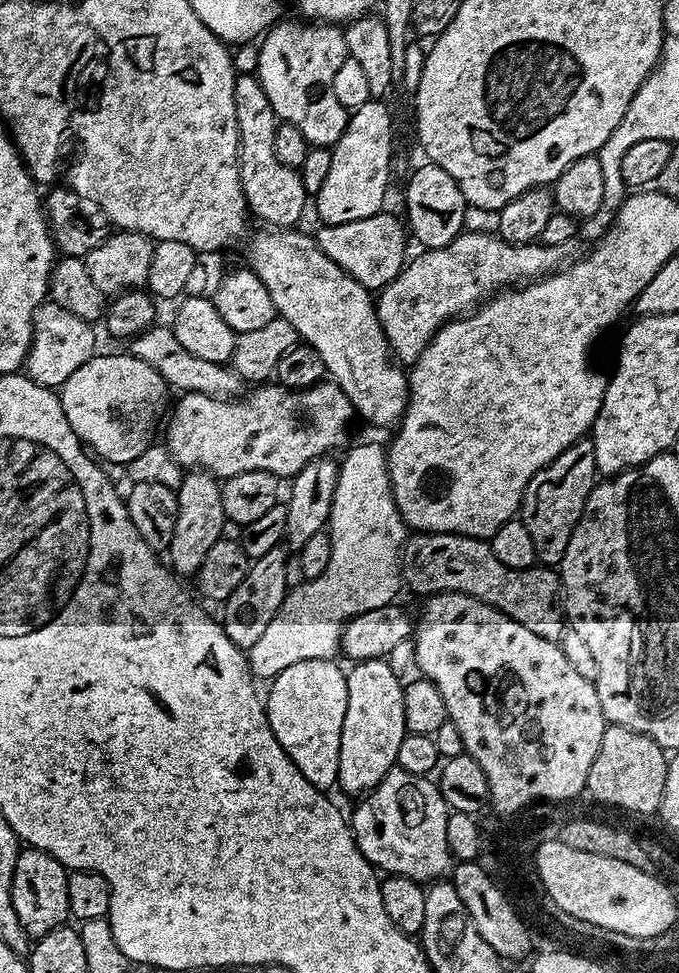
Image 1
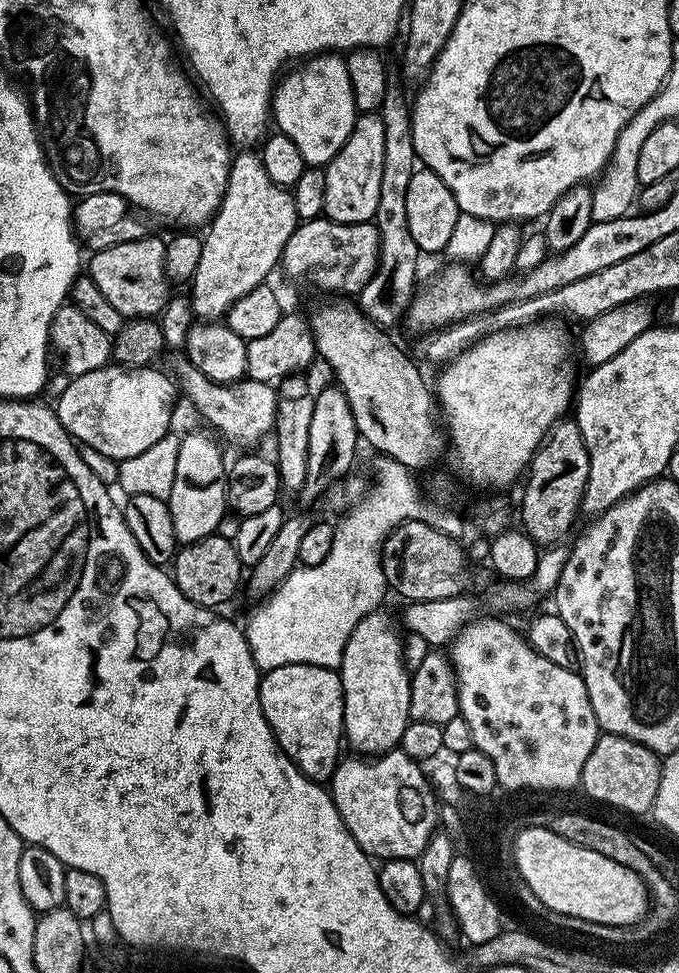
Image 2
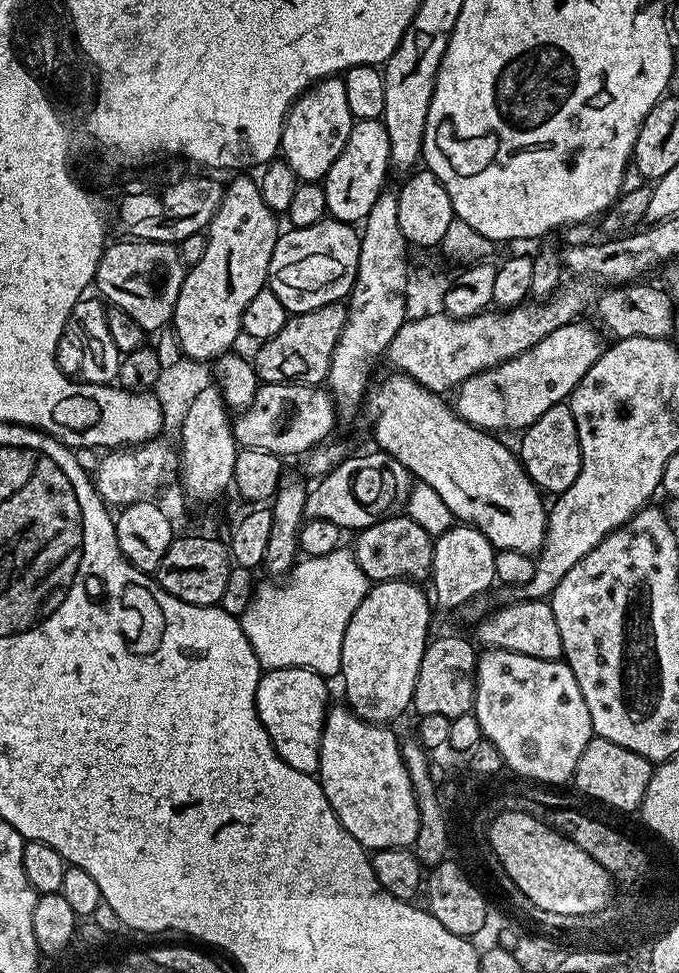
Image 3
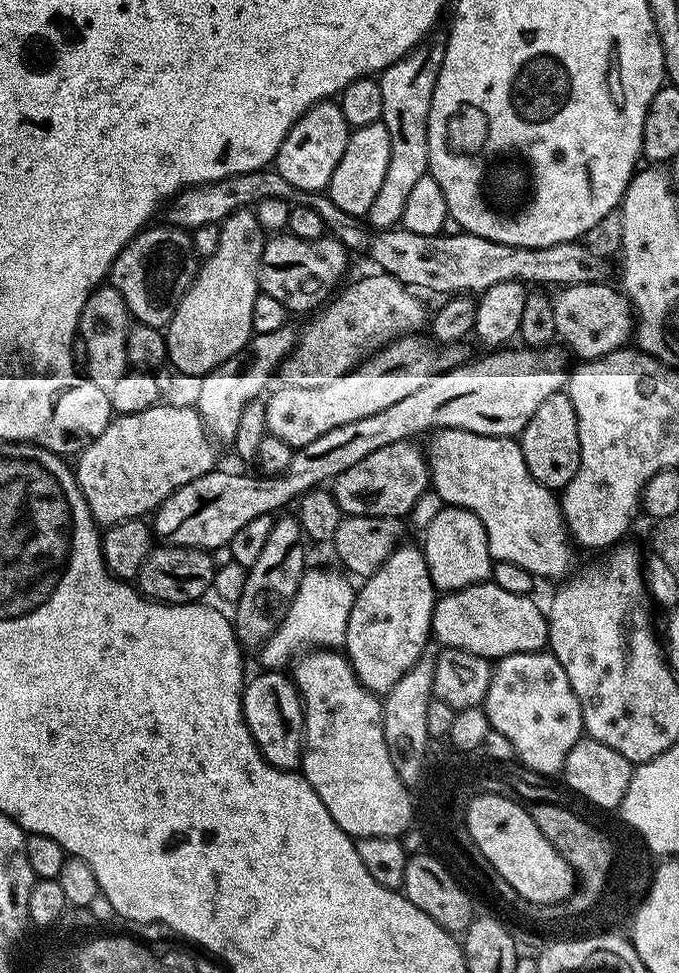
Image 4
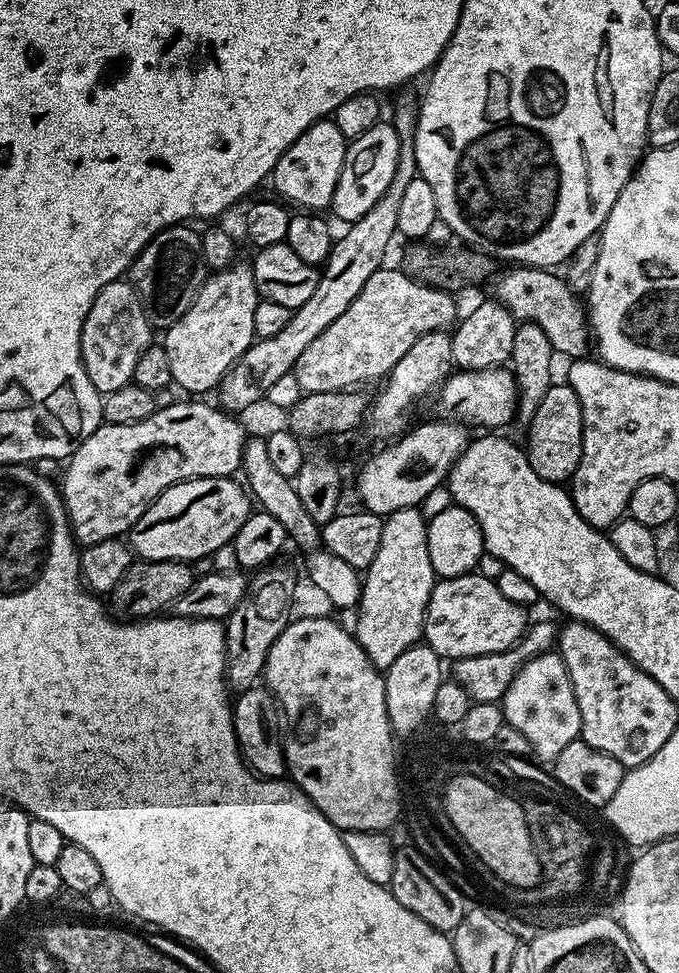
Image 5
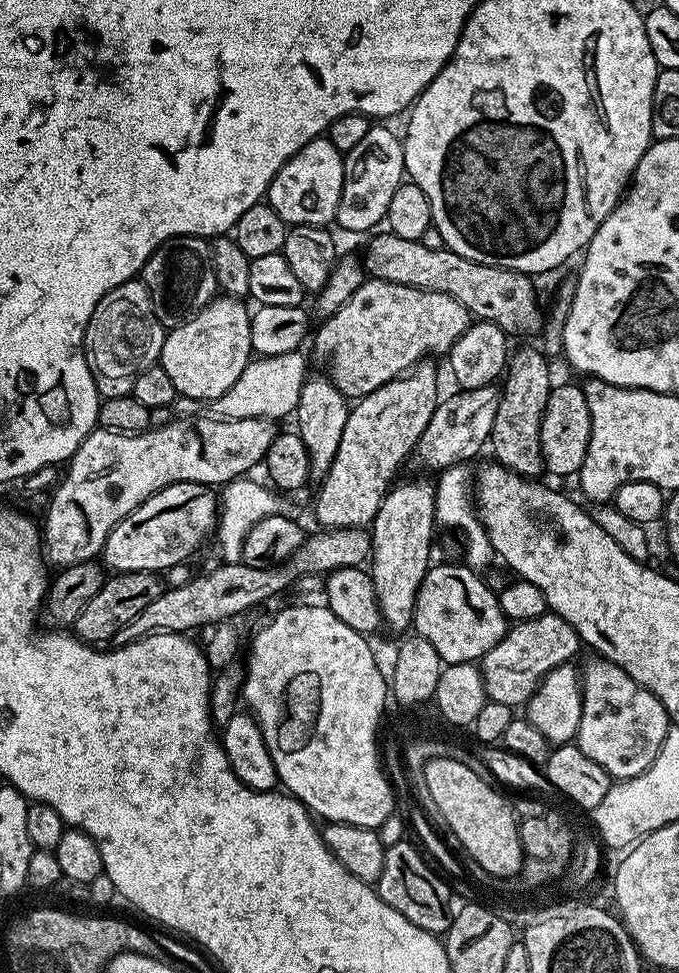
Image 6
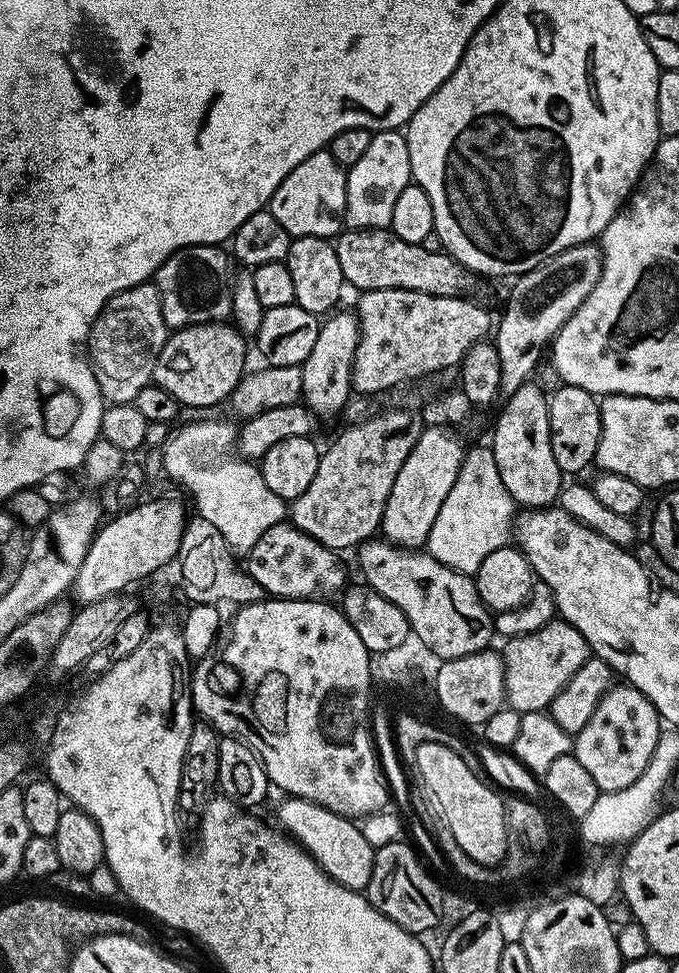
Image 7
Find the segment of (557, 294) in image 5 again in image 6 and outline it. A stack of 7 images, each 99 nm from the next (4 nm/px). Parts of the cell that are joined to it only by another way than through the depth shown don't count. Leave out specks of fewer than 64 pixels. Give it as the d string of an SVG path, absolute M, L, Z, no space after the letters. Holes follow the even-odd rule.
M387 230L381 232L381 236L373 235L371 237L373 240L369 242L364 256L362 255L364 271L371 279L450 294L450 298L462 302L462 306L466 306L477 321L497 324L507 334L513 334L513 332L539 333L541 331L542 308L540 312L540 300L536 297L536 288L532 285L533 277L529 273L506 270L498 266L486 266L482 262L470 262L470 258L462 258L462 254L454 254L449 248L430 250L430 246L426 246L421 240L398 238Z

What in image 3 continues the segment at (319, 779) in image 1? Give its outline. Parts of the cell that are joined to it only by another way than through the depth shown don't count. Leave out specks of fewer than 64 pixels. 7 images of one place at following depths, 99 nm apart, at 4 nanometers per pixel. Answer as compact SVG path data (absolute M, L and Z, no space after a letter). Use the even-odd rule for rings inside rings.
M269 668L261 675L256 687L256 712L268 737L272 739L277 753L285 758L293 758L299 752L315 757L320 746L320 735L324 733L324 718L328 700L329 681L310 668Z

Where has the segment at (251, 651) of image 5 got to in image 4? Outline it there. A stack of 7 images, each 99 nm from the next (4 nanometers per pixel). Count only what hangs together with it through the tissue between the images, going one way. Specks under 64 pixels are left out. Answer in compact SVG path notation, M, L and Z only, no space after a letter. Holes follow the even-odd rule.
M282 514L273 521L265 548L254 566L248 569L242 596L234 606L233 628L241 647L253 650L263 647L284 620L307 567L303 543L304 535L295 515Z

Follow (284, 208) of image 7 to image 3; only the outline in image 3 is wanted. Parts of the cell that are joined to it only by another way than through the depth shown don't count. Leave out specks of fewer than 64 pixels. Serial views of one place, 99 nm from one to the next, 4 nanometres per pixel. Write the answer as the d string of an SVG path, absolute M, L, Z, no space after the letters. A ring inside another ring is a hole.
M340 76L318 81L292 103L284 119L280 152L290 170L294 170L297 181L323 181L334 158L342 154L342 146L346 146L346 138L350 138L353 123L350 105L346 102L346 86Z

